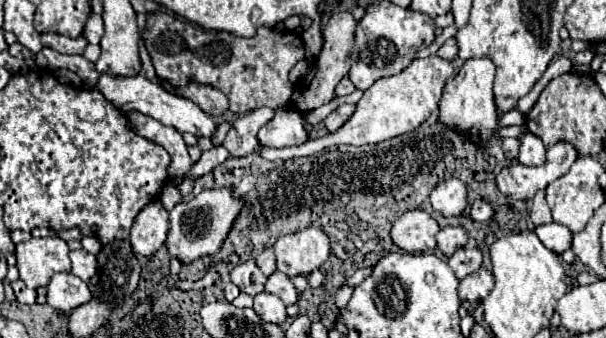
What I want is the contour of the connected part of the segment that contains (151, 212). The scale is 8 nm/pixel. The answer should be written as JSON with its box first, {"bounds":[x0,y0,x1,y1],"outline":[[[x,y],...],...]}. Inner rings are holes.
{"bounds":[131,201,169,255],"outline":[[[151,201],[141,213],[135,217],[131,227],[131,247],[137,255],[153,255],[167,239],[169,229],[169,213],[161,205],[161,201]]]}

